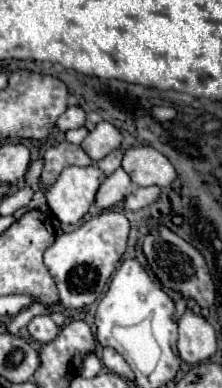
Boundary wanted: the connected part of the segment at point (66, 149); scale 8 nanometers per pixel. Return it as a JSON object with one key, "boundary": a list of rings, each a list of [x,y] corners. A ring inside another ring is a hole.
{"boundary":[[[62,140],[44,152],[44,170],[40,176],[40,188],[52,186],[66,166],[90,166],[90,164],[92,160],[82,150],[82,146]]]}

